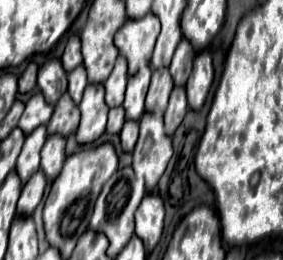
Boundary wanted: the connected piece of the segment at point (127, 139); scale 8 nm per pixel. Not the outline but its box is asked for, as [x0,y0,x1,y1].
[121,119,139,153]

